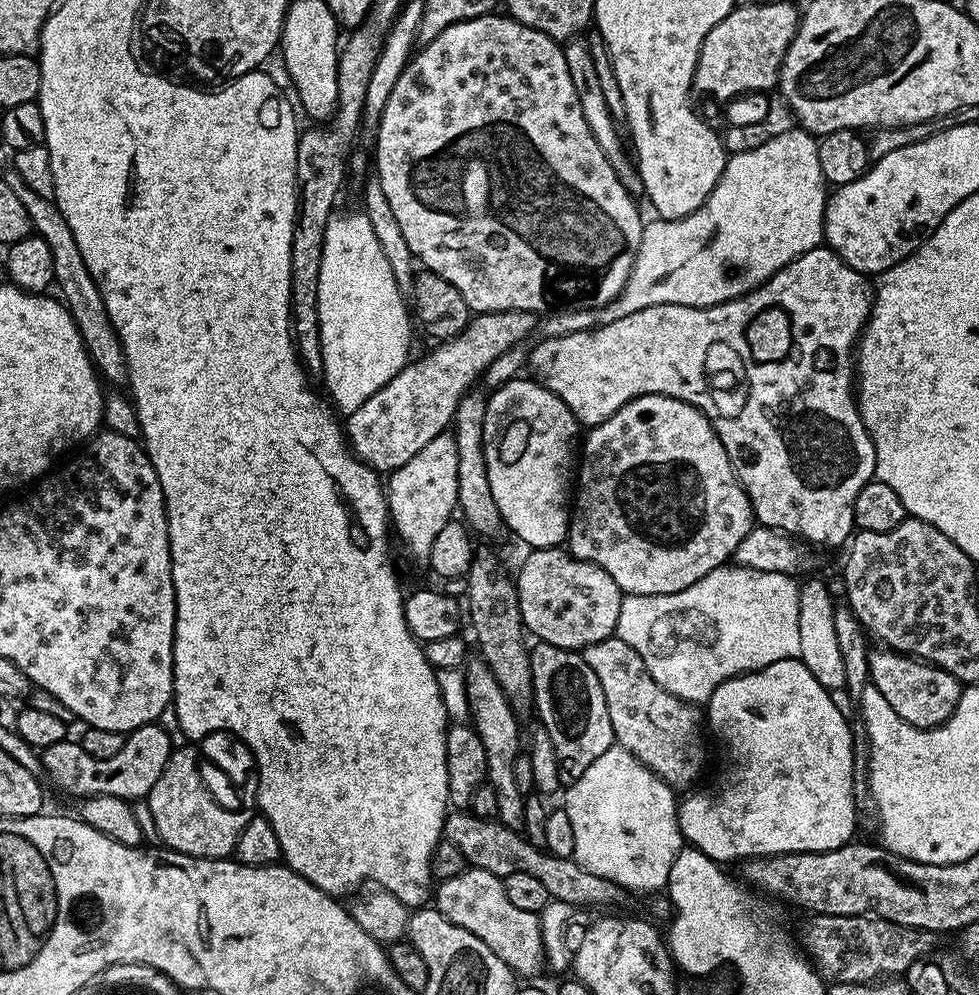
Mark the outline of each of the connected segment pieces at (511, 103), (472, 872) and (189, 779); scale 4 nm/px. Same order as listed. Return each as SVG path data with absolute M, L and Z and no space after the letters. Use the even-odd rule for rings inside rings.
M507 14L496 15L451 24L409 60L398 82L394 82L394 90L390 90L390 102L386 102L375 129L374 173L381 180L382 191L413 257L419 263L421 260L427 271L446 278L446 282L466 298L473 313L522 310L544 314L549 310L604 308L611 300L618 299L626 286L626 278L630 278L645 221L640 220L640 212L632 201L635 200L633 193L624 189L606 154L602 154L602 146L592 137L586 114L582 114L582 102L578 102L578 90L574 90L570 69L566 66L563 47Z
M466 867L464 872L439 881L434 888L434 906L454 926L462 926L462 930L470 930L474 938L482 938L506 966L510 966L517 977L536 976L543 968L546 968L546 957L544 954L544 931L540 925L540 916L530 910L522 910L514 906L506 895L506 886L501 877L490 874L481 868Z
M184 742L181 746L173 747L170 758L154 786L147 794L147 802L150 806L150 814L154 814L154 822L158 825L158 840L165 848L171 848L173 852L181 852L187 856L201 856L207 860L222 860L231 857L236 850L238 834L246 826L250 819L249 813L231 812L228 808L223 808L214 797L208 793L208 788L204 785L204 780L200 777L201 757L198 755L197 745L192 742Z

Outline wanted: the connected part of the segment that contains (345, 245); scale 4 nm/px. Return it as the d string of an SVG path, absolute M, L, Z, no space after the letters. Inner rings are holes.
M357 210L353 216L333 215L328 221L324 249L322 250L322 270L318 274L318 326L322 338L322 381L328 387L327 395L331 403L341 413L358 410L370 394L382 390L390 378L409 363L408 347L412 344L412 324L410 308L400 296L394 274L382 254L382 248L375 237L370 220L363 211Z

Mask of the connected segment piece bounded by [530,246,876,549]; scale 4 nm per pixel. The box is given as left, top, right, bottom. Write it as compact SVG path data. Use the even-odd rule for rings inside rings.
M821 246L802 254L794 262L778 270L762 287L724 304L715 304L709 308L655 304L634 314L626 314L626 318L618 318L601 328L541 339L541 344L530 352L531 375L537 384L562 398L562 402L566 402L577 421L584 426L606 422L606 418L622 410L626 402L646 394L662 394L694 406L712 423L722 446L726 446L726 454L734 466L736 477L752 503L753 517L759 523L789 532L791 536L799 536L801 540L807 540L809 544L821 549L836 548L839 544L844 546L849 543L856 523L854 502L862 486L869 484L876 475L876 451L860 417L860 405L854 395L854 349L868 322L868 315L872 312L873 295L873 281L865 273L854 270L831 248Z

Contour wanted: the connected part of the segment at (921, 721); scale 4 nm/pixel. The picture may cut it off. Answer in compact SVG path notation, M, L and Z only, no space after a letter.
M883 646L869 651L870 682L890 702L898 717L904 718L911 726L934 728L946 723L958 706L962 685L954 674L942 670L937 664L927 664L915 656L903 656Z

